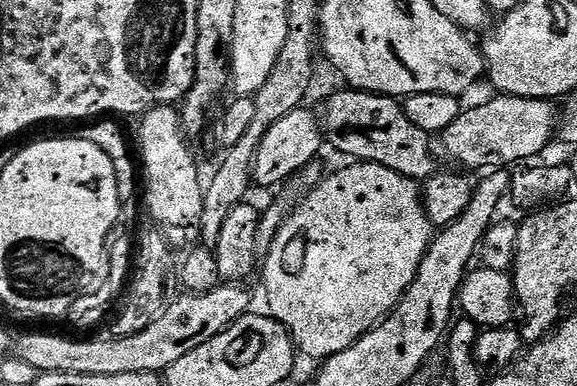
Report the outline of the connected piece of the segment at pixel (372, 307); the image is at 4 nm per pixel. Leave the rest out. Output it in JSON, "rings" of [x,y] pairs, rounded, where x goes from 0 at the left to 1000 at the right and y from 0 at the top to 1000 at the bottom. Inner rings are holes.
{"rings":[[[631,417],[614,420],[612,433],[598,433],[579,453],[565,451],[556,477],[544,484],[520,526],[515,544],[494,570],[494,580],[484,593],[466,648],[456,661],[456,702],[459,692],[459,775],[466,782],[464,813],[484,829],[501,855],[508,876],[508,896],[515,902],[523,922],[537,920],[542,930],[562,935],[575,920],[594,915],[608,894],[615,894],[626,873],[645,855],[662,829],[672,824],[686,801],[690,785],[702,764],[702,751],[721,723],[726,707],[728,681],[744,645],[745,630],[754,611],[750,575],[740,562],[737,528],[733,523],[733,495],[718,466],[698,459],[678,438],[671,438],[655,422],[636,422]]]}

